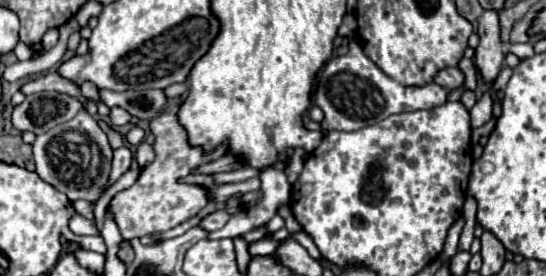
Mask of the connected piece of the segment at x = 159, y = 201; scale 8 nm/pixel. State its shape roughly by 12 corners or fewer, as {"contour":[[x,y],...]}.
{"contour":[[177,111],[155,117],[155,159],[109,203],[125,241],[169,231],[209,203],[181,183],[217,161]]}

